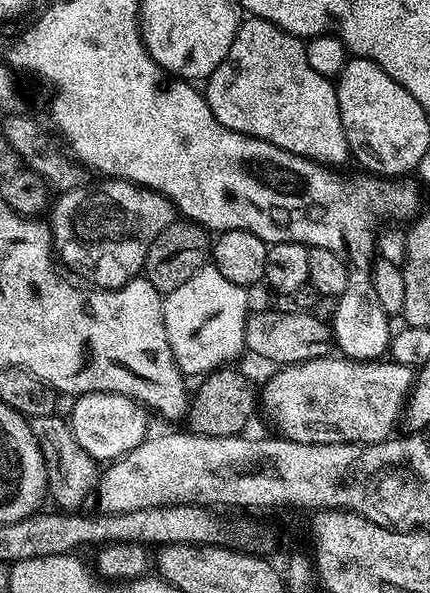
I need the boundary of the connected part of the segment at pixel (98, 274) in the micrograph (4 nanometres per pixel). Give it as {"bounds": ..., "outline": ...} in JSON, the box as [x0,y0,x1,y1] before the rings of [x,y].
{"bounds":[47,177,175,289],"outline":[[[109,177],[97,182],[101,183],[94,187],[75,185],[69,191],[60,192],[48,212],[50,215],[47,226],[52,250],[60,262],[62,259],[75,274],[86,275],[93,282],[90,284],[94,288],[116,289],[142,274],[149,246],[155,241],[155,237],[159,237],[159,233],[163,233],[163,229],[167,229],[175,221],[175,209],[169,200],[156,191],[136,187],[125,179]]]}

